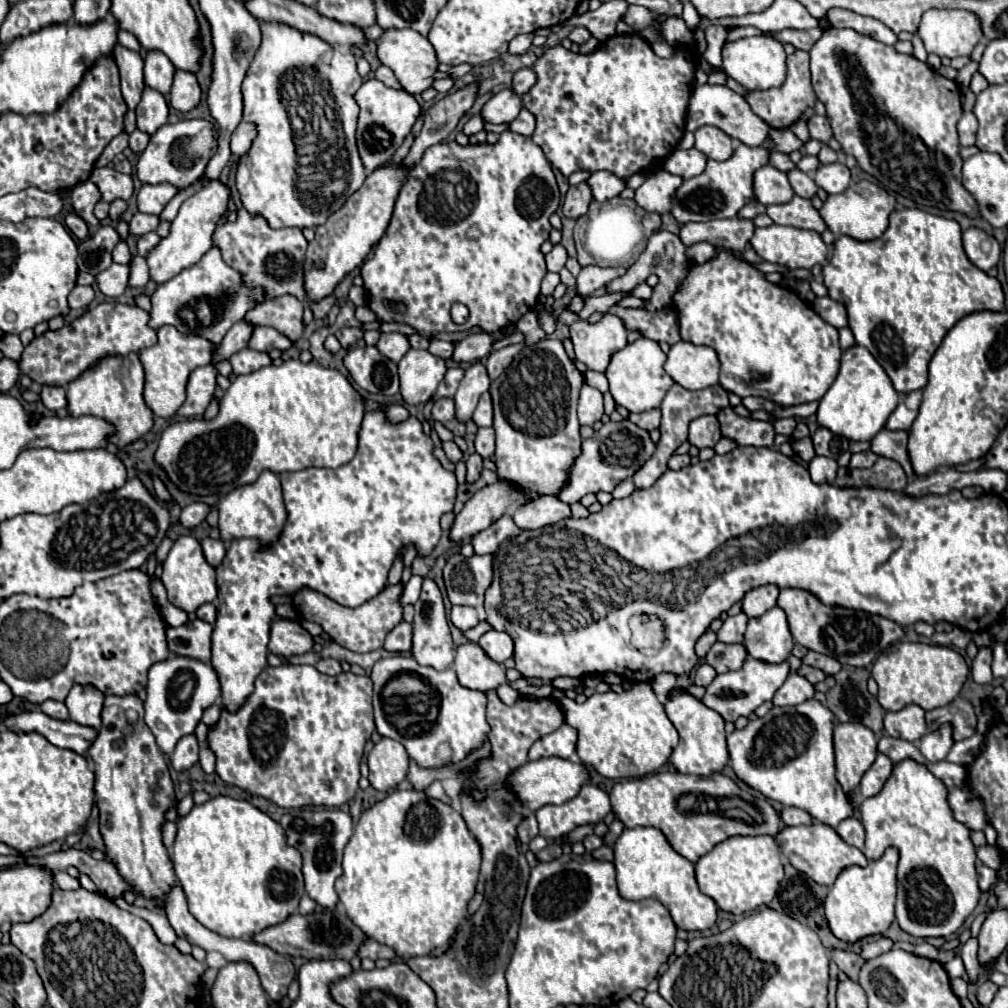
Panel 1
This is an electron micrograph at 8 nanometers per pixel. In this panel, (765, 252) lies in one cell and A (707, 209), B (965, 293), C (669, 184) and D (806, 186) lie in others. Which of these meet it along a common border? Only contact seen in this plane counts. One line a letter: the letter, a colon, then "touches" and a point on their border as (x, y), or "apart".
A: apart
B: touches (828, 258)
C: apart
D: apart

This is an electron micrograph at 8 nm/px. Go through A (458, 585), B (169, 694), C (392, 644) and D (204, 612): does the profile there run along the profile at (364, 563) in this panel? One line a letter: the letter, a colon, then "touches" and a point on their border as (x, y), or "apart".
A: apart
B: touches (217, 679)
C: apart
D: touches (215, 615)

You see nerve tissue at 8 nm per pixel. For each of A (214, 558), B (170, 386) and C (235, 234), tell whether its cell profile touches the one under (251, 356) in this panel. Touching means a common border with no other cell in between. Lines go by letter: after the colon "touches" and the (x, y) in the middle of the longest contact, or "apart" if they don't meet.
A: apart
B: apart
C: apart

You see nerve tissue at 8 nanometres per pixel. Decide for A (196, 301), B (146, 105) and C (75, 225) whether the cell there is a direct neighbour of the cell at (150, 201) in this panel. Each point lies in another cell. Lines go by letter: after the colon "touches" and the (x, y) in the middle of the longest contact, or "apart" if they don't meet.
A: apart
B: apart
C: apart

